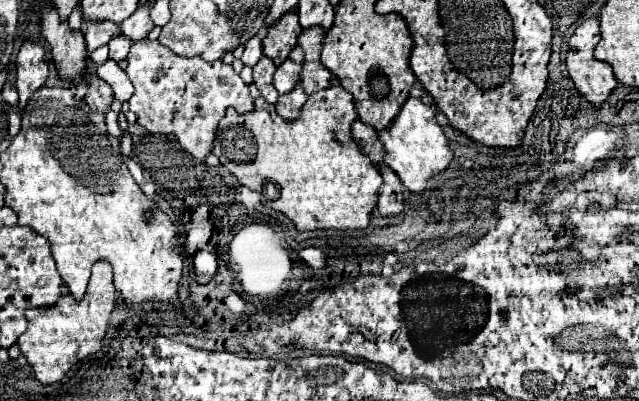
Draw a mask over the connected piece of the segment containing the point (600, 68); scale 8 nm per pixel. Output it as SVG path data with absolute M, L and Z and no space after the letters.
M592 16L588 22L582 22L580 26L576 26L574 34L568 38L568 54L566 54L566 68L570 72L570 78L574 80L574 86L594 106L600 106L608 98L608 94L618 86L612 74L612 66L608 62L594 58L594 48L598 40L600 40L600 20L598 16Z

